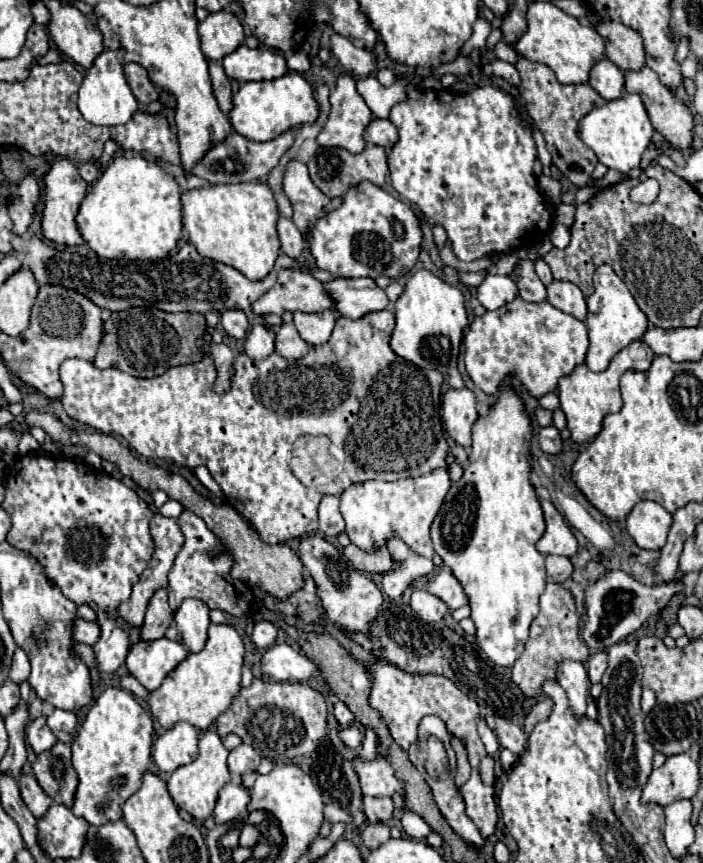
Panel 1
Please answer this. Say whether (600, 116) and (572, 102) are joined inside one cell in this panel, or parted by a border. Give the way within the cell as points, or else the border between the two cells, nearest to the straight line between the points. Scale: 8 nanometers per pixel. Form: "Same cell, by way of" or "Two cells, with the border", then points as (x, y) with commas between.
Two cells, with the border (598, 163), (597, 155), (581, 141), (578, 134), (578, 126), (583, 115), (586, 115), (595, 107), (602, 107), (606, 101)

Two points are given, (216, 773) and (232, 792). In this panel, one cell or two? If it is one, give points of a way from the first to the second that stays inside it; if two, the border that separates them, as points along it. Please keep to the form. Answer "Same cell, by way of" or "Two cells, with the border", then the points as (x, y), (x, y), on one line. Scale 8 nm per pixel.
Two cells, with the border (212, 816), (213, 809), (215, 808), (215, 803), (217, 802), (219, 791), (223, 787), (225, 787), (227, 783), (230, 783), (234, 780)

